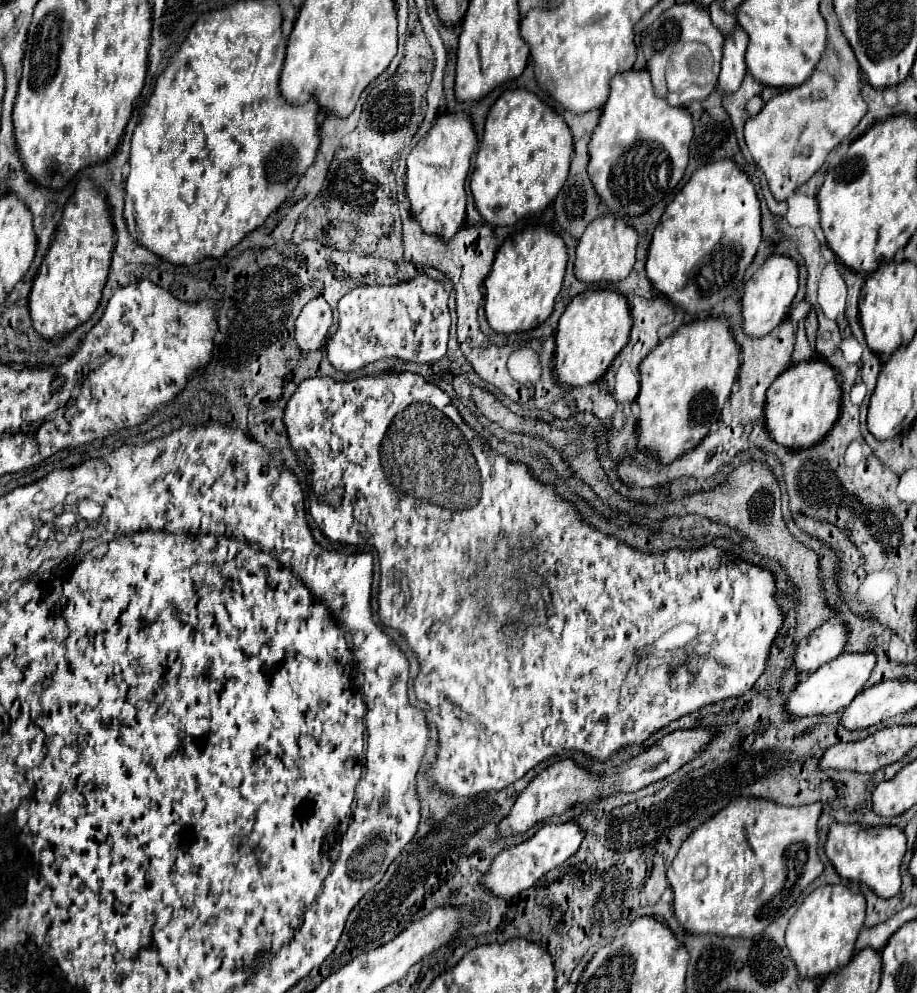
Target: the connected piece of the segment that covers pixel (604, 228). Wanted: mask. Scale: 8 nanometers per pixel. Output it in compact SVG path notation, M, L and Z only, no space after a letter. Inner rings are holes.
M601 216L593 220L577 244L575 276L583 282L617 282L627 278L635 264L637 240L637 232L615 216Z

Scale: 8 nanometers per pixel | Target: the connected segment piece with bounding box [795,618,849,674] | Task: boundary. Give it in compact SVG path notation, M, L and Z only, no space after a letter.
M839 618L825 622L797 644L795 666L805 674L815 672L829 660L835 660L839 654L843 654L847 636L849 632L845 632L845 624L841 624Z

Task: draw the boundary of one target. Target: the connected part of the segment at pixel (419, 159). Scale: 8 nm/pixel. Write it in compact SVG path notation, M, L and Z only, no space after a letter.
M461 112L437 116L427 136L413 146L407 156L407 198L411 214L429 234L439 234L449 240L465 222L465 180L469 174L471 156L477 150L477 134L473 120Z

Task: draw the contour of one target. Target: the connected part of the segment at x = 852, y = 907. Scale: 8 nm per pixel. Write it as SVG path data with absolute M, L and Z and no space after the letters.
M829 884L813 890L803 900L785 932L785 942L793 962L797 964L799 974L827 976L843 968L853 958L855 940L859 930L863 928L863 920L865 920L865 898L861 896L861 892L855 892L845 884L837 886Z

